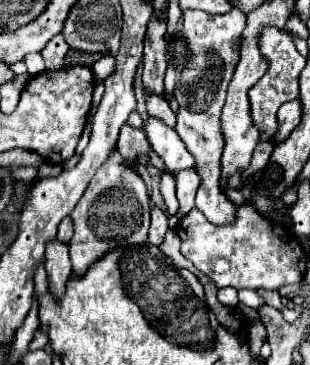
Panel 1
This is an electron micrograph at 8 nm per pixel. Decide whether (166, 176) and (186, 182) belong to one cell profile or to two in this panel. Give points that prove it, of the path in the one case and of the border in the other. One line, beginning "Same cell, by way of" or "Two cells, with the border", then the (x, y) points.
Two cells, with the border (168, 216), (173, 217), (173, 215), (176, 215), (180, 207), (179, 200), (177, 199), (176, 194), (177, 182), (174, 172)

